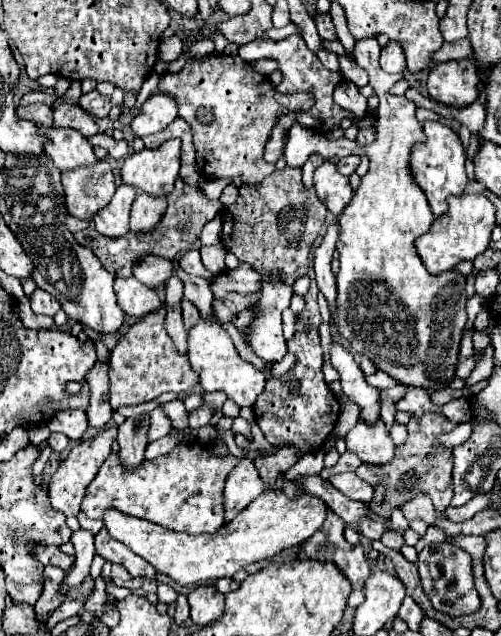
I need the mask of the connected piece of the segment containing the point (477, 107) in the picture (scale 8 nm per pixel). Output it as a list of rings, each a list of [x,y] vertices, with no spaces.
[[[408,88],[405,96],[409,100],[413,100],[417,106],[429,108],[429,110],[441,114],[441,116],[447,116],[447,118],[455,118],[457,122],[465,124],[477,136],[479,136],[479,130],[483,128],[483,114],[485,114],[485,110],[483,110],[483,102],[481,100],[475,100],[469,106],[463,106],[463,108],[457,108],[457,106],[441,106],[439,102],[435,102],[431,98],[423,98],[415,88]]]

